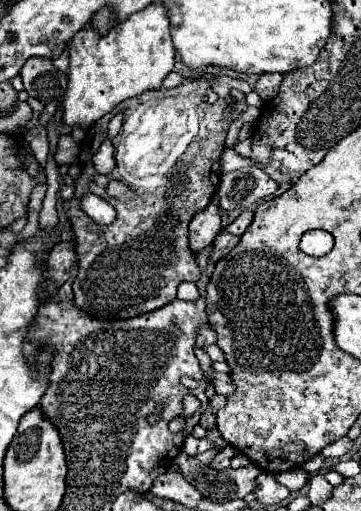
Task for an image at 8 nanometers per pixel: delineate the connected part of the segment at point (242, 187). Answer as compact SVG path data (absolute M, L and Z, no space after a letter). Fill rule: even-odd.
M245 167L231 173L225 173L221 177L219 185L219 197L221 197L221 209L233 211L233 209L251 209L259 203L259 199L267 199L275 195L279 185L263 173L263 169L257 167Z

